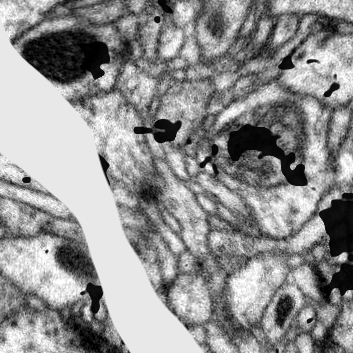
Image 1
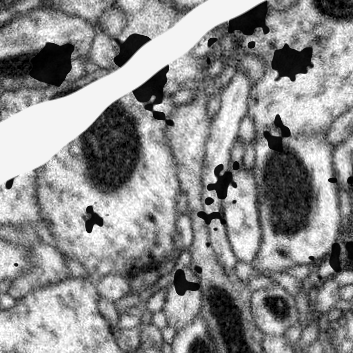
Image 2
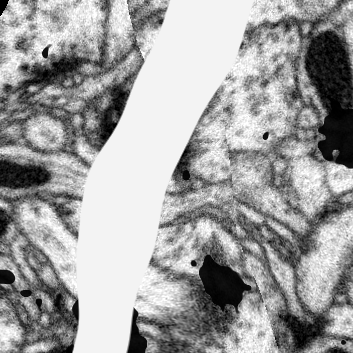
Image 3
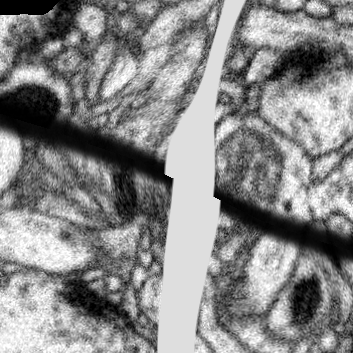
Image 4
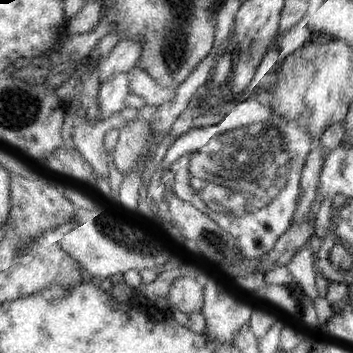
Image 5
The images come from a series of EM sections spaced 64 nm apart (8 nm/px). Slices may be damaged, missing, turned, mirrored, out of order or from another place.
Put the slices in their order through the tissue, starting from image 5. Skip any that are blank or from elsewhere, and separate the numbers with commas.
5, 1, 4, 3, 2

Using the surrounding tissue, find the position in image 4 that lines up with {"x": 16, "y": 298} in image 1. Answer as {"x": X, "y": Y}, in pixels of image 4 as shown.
{"x": 9, "y": 269}

